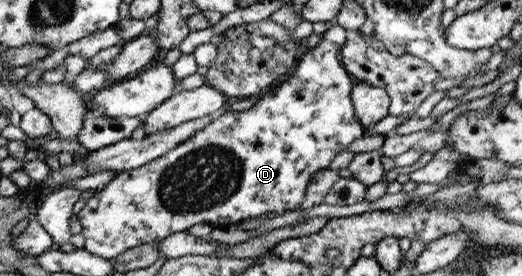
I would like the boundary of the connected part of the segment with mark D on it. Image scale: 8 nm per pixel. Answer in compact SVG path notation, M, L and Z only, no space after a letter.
M333 22L332 26L321 33L320 36L322 36L321 41L317 43L314 48L311 48L299 57L292 75L277 87L266 91L262 97L252 103L252 106L247 110L234 111L225 108L224 114L216 117L200 130L194 131L191 137L181 140L181 143L179 143L177 147L171 149L171 151L167 151L165 155L161 155L161 157L155 158L153 161L145 163L145 165L137 167L133 171L128 170L116 173L114 179L105 185L105 187L97 192L95 191L77 214L81 225L81 235L84 237L84 246L81 249L93 252L93 255L101 256L103 259L113 260L116 255L123 253L126 249L137 247L137 245L141 245L141 243L149 243L149 241L153 241L153 239L163 239L163 237L173 232L186 231L191 226L198 223L208 223L213 226L225 226L227 224L236 225L237 223L243 223L244 220L262 216L265 213L281 216L284 212L293 212L296 207L299 207L299 204L303 202L303 196L305 196L305 190L307 190L307 184L309 184L311 176L317 174L317 171L328 168L331 159L340 153L343 148L347 147L347 144L357 138L361 138L365 131L362 125L357 121L350 98L350 91L355 85L355 82L345 69L343 69L338 58L340 47L344 44L348 33Z

